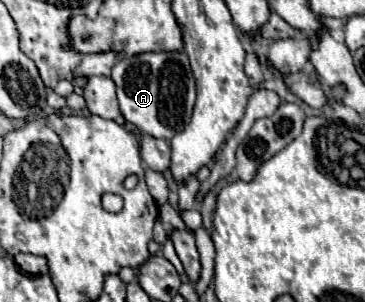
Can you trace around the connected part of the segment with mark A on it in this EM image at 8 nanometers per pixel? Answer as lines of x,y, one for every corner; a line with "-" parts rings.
161,51
125,57
115,63
111,79
117,85
117,99
123,117
143,133
171,139
175,133
181,133
187,127
187,121
191,121
197,89
185,51

